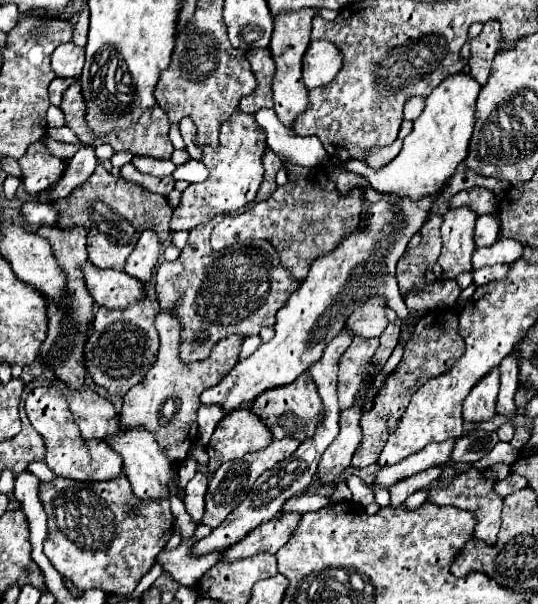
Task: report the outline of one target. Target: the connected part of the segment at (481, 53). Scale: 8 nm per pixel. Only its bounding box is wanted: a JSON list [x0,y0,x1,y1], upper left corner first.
[470,20,500,86]

